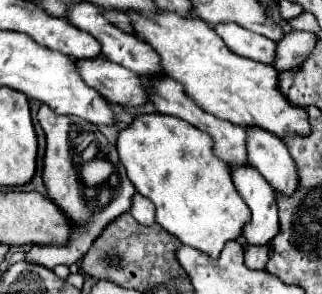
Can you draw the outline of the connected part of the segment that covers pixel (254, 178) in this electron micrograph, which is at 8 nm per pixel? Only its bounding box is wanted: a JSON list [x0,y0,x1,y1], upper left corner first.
[231,166,279,246]

